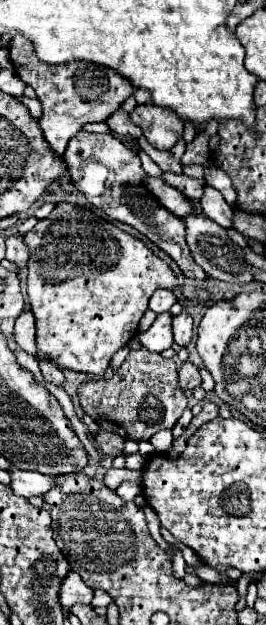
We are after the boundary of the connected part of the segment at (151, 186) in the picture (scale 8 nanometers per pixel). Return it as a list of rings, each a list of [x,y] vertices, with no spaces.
[[[149,177],[145,181],[145,187],[161,201],[161,205],[165,205],[171,213],[177,213],[177,217],[189,217],[195,213],[193,201],[187,199],[179,189],[171,187],[167,181]]]

